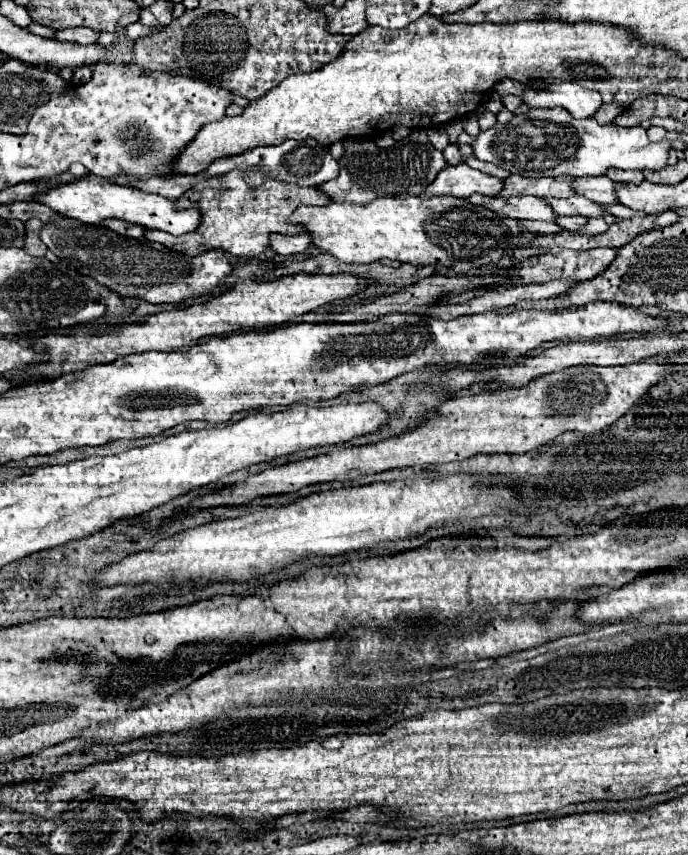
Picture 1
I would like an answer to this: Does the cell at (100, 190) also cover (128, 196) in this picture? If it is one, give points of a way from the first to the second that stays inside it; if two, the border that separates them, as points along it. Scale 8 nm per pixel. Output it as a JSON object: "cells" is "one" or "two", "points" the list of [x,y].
{"cells":"one","points":[[114,198]]}

